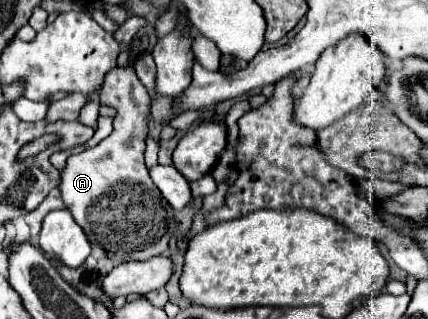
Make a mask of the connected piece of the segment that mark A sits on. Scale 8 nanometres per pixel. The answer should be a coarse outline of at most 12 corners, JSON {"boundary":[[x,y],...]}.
{"boundary":[[106,75],[114,131],[68,159],[60,191],[92,245],[146,261],[178,229],[144,165],[150,95]]}

